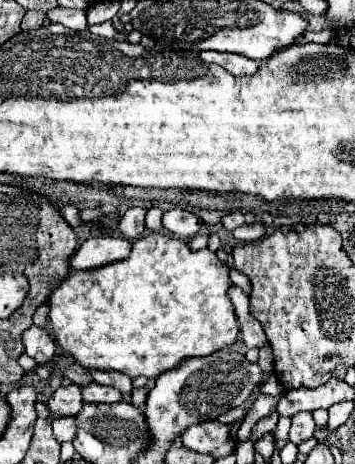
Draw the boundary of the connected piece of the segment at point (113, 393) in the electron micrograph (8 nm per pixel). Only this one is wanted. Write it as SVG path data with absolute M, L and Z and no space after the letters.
M89 383L83 387L85 403L117 403L121 399L123 399L123 395L113 387L105 387L99 383Z

